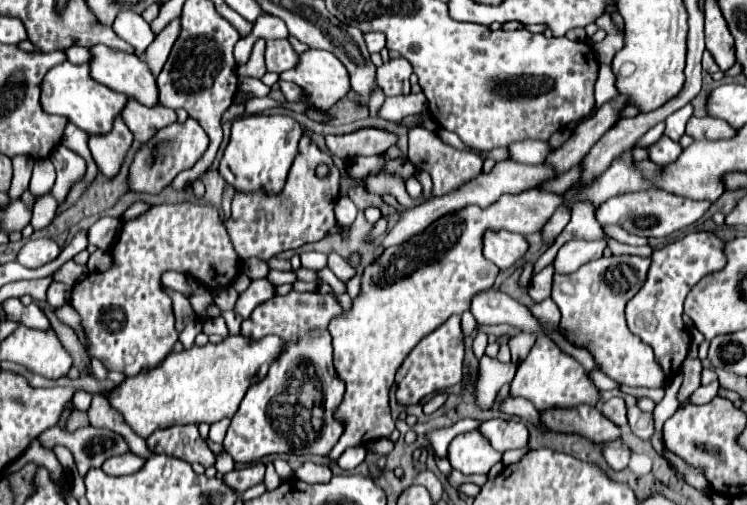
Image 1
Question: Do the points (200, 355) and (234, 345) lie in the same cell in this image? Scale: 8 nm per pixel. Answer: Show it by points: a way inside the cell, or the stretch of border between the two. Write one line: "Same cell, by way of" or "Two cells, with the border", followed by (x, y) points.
Same cell, by way of (202, 356)

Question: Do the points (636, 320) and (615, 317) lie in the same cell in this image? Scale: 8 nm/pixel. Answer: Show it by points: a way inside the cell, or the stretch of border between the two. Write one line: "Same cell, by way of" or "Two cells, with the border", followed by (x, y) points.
Two cells, with the border (650, 268), (643, 287), (626, 305), (626, 323), (629, 330), (635, 336), (638, 336), (646, 345), (649, 345), (650, 349), (653, 349), (661, 369)

